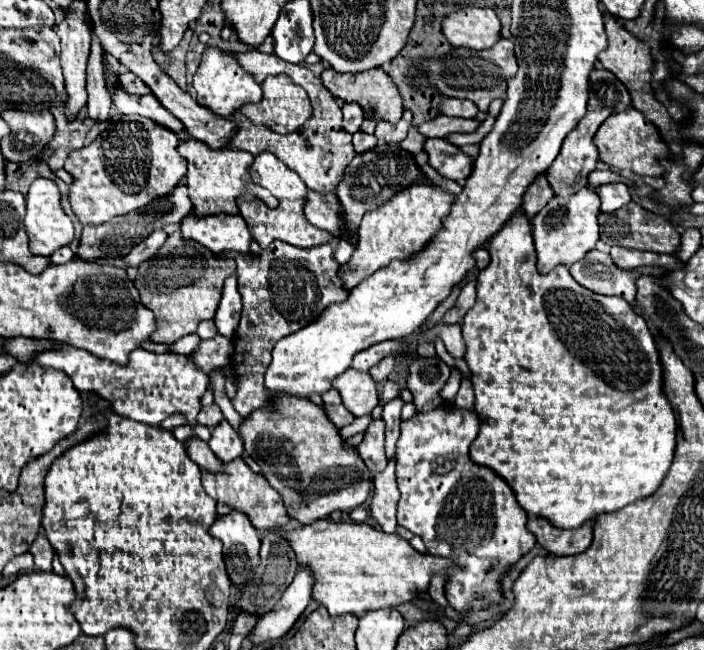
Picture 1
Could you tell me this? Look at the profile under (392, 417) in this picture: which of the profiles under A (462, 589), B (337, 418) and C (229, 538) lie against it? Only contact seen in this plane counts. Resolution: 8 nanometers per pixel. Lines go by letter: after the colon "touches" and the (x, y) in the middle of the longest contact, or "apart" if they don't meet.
A: touches (398, 439)
B: apart
C: apart

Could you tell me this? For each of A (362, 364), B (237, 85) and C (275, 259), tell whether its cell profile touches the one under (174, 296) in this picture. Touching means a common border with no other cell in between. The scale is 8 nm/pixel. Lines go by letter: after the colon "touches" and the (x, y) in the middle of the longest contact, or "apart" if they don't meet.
A: apart
B: apart
C: touches (235, 262)

